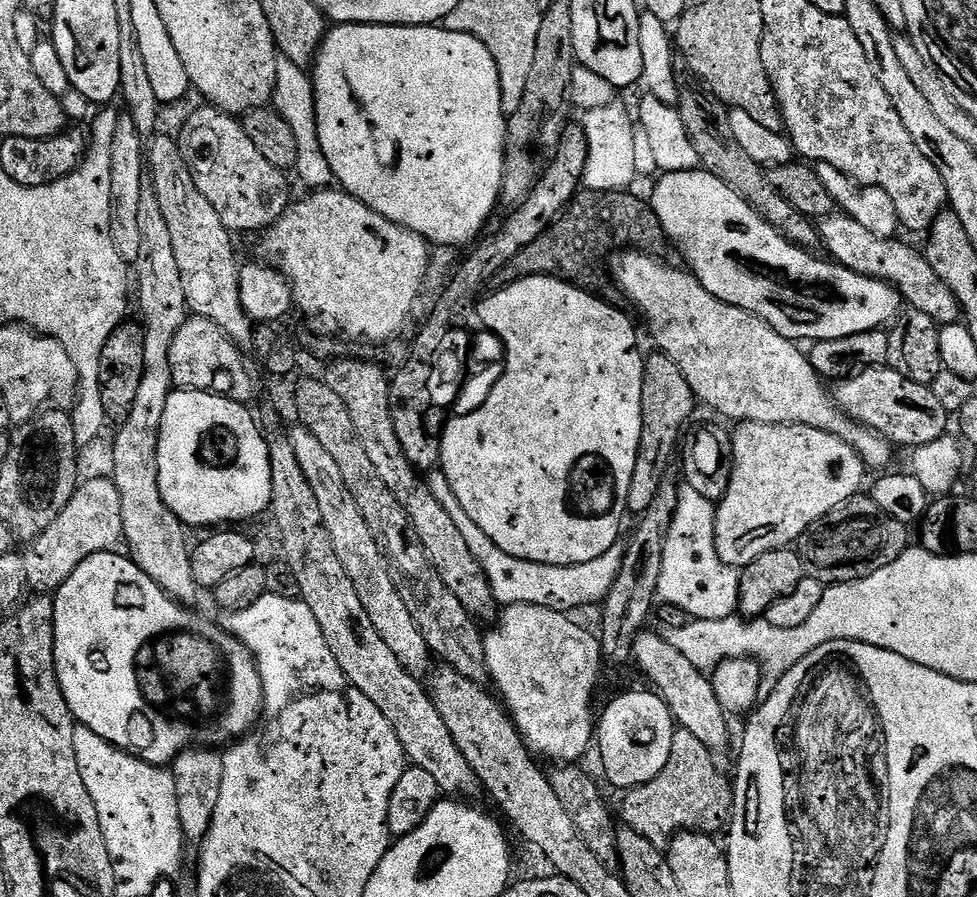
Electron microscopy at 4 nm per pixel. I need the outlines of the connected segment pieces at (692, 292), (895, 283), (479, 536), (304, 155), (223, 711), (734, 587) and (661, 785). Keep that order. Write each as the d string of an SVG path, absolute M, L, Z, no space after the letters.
M639 250L621 251L611 257L612 276L617 286L632 299L633 306L644 315L655 347L665 352L674 366L686 374L686 382L690 382L690 390L694 390L701 405L709 404L718 415L725 416L731 422L749 420L767 424L805 424L826 430L849 444L869 469L884 468L891 462L894 451L892 441L879 436L865 424L850 419L847 412L840 411L833 393L824 389L825 381L814 370L805 349L797 341L778 334L762 318L714 298L714 294L703 288L691 271L683 267L671 268L656 258L655 255Z
M833 214L819 221L818 231L824 250L828 250L831 259L843 268L854 270L854 274L862 274L866 278L885 280L900 293L903 303L908 308L922 310L922 314L930 314L937 324L957 323L961 319L960 303L950 290L950 286L934 274L934 266L930 266L927 255L908 244L903 244L900 238L887 240L878 238L866 230L866 226L854 222L854 218L843 214Z
M439 470L427 473L426 483L429 490L442 502L446 514L454 518L462 538L466 538L466 546L470 546L470 554L478 560L486 578L490 582L490 590L494 594L497 605L529 604L530 606L546 606L557 610L573 610L584 608L587 604L599 605L618 578L619 567L624 561L624 548L617 546L610 549L602 558L594 558L594 562L582 562L574 566L550 566L538 562L526 562L522 558L514 558L506 554L506 550L498 550L474 522L470 522L470 514L462 510L458 498L454 498L454 490L450 490L450 482L446 482L446 474Z
M283 58L276 61L274 94L271 107L286 120L298 144L297 162L294 174L308 187L308 190L328 190L333 187L334 177L326 154L322 154L322 145L318 143L318 122L316 121L316 95L312 90L311 75L302 66Z
M109 550L99 552L90 558L86 558L66 578L62 587L56 589L54 593L54 658L56 659L56 677L60 683L62 694L66 698L68 708L72 712L77 725L94 730L106 742L110 742L115 748L121 748L123 752L128 752L139 760L145 760L147 764L157 766L171 765L179 752L185 752L187 748L196 745L220 746L216 744L231 745L240 739L241 736L253 731L252 723L259 721L264 707L264 691L262 682L258 674L256 660L252 657L252 651L238 639L224 631L219 623L216 624L192 624L196 620L196 612L189 610L176 601L168 597L160 587L127 555L119 551Z
M681 487L677 491L677 506L669 523L668 540L664 543L664 561L657 597L663 603L686 610L689 618L717 620L737 615L739 589L740 572L718 558L716 504L702 498L698 490Z
M677 727L670 758L664 769L650 782L637 788L629 788L623 793L624 805L618 810L623 823L642 834L652 844L664 846L673 836L689 830L699 830L705 834L715 833L720 820L727 821L732 811L733 781L720 769L717 757L690 730Z

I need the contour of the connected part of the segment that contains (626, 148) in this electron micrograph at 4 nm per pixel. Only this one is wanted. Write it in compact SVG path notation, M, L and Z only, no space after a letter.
M620 100L612 101L610 106L598 107L596 110L590 110L583 113L581 125L587 136L587 162L584 167L583 185L589 191L611 192L629 189L633 181L637 181L635 169L635 147L634 147L634 124L635 119L631 116L629 110Z

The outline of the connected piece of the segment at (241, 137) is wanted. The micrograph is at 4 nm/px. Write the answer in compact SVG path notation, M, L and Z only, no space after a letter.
M203 107L189 114L184 129L178 135L194 186L202 190L206 202L214 206L218 218L222 218L222 226L226 226L229 232L263 233L276 224L280 215L288 209L288 176L262 158L235 115L219 108Z

